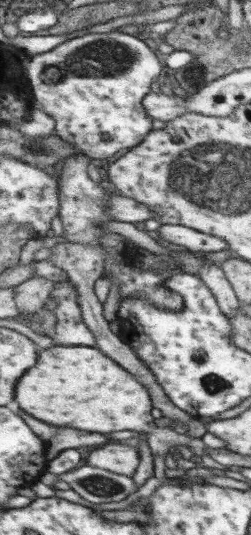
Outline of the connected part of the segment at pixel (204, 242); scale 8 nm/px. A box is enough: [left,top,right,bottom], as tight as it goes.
[158,224,231,252]

